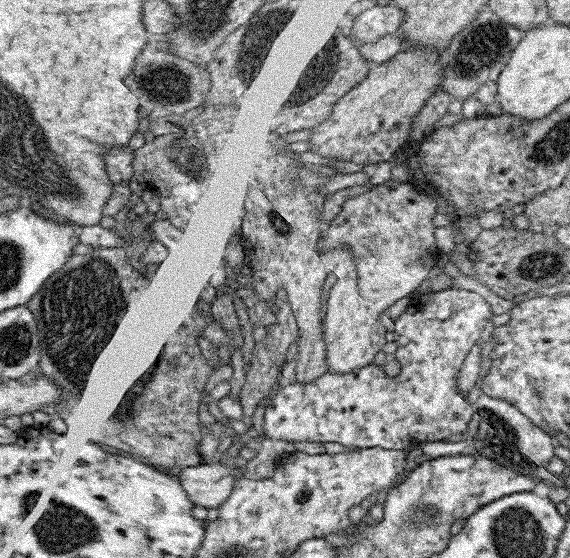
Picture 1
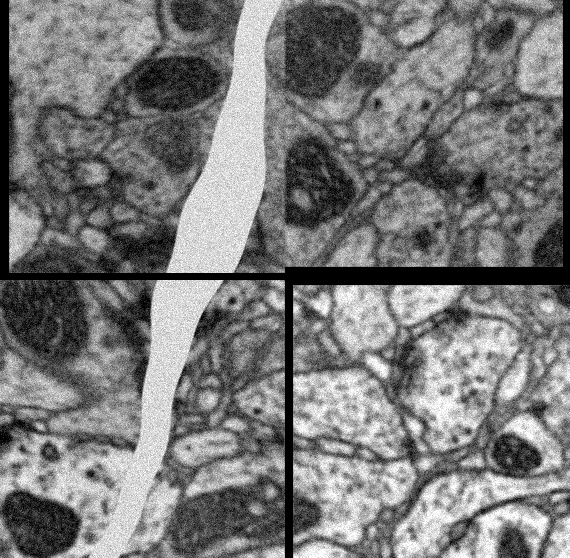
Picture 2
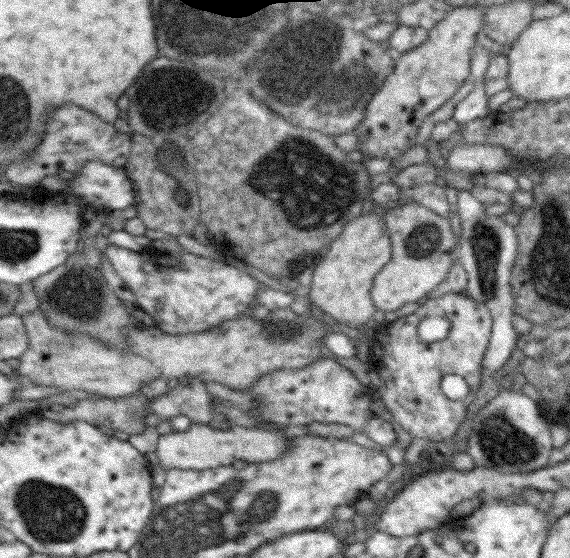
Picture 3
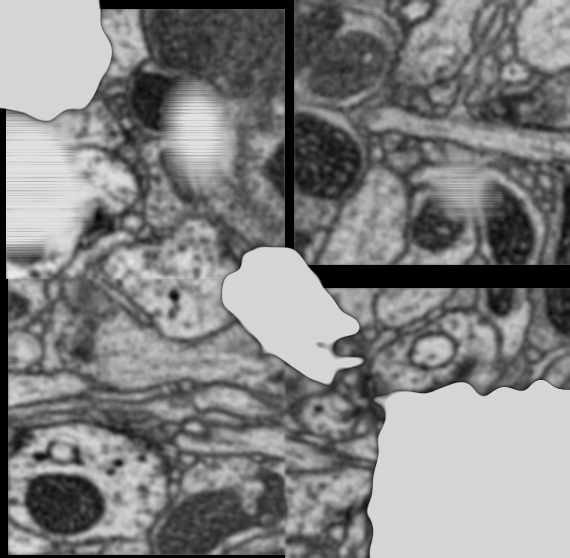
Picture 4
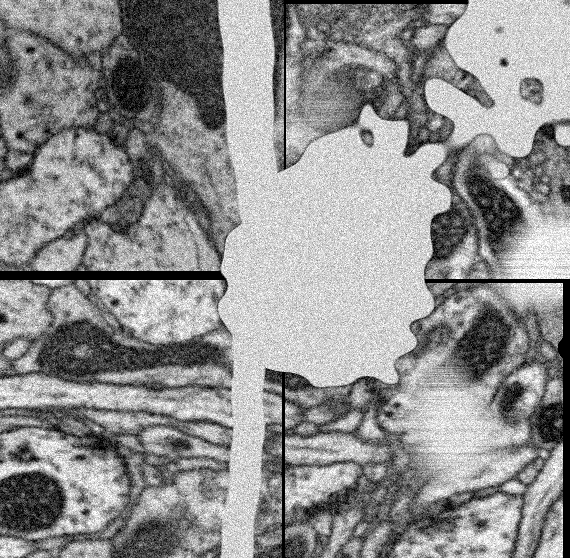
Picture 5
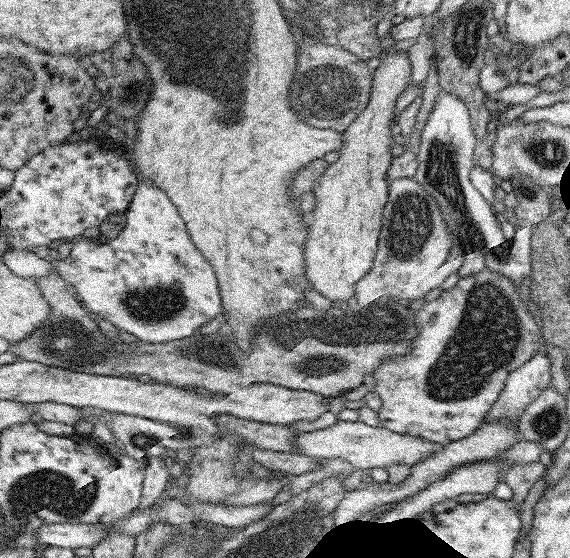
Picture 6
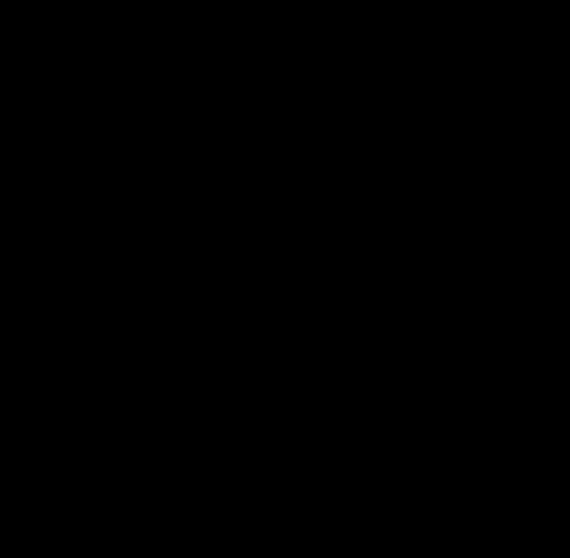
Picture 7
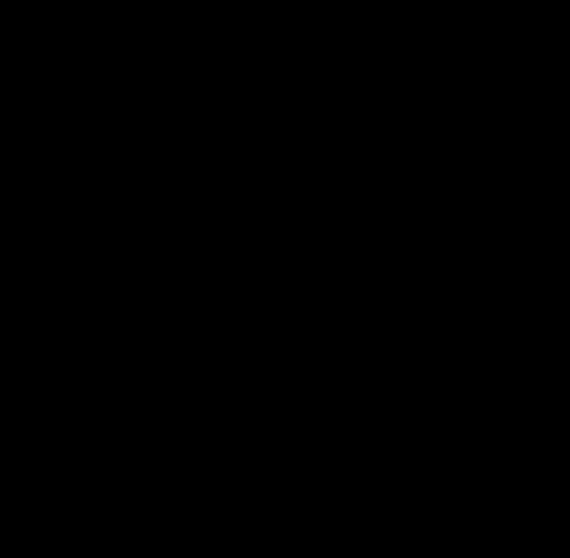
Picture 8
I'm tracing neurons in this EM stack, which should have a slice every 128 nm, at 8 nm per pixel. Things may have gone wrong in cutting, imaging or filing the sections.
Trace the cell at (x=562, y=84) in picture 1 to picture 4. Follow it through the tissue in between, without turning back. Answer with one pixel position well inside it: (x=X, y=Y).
(x=562, y=26)

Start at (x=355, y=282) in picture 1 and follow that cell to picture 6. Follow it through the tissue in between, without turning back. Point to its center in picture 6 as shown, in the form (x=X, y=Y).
(x=354, y=194)

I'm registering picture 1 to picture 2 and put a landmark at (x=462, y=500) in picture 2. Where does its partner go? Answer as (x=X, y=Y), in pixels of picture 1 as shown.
(x=459, y=490)

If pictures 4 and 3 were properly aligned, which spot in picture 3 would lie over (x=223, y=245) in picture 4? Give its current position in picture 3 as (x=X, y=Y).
(x=215, y=247)

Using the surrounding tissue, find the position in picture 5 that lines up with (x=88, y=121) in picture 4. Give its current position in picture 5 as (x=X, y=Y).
(x=78, y=105)

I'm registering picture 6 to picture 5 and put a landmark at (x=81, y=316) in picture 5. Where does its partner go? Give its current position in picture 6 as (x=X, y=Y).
(x=69, y=311)

